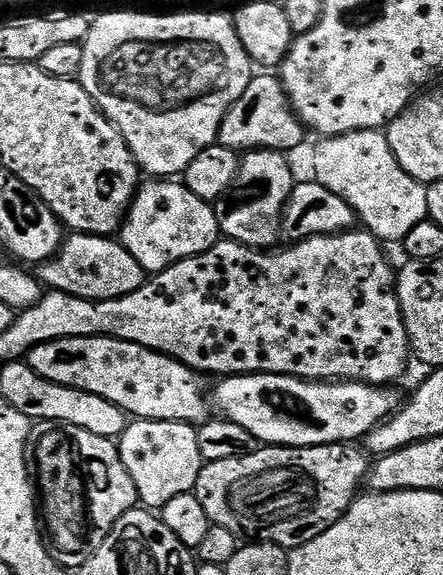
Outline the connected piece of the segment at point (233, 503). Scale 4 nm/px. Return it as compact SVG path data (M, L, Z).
M354 443L299 449L283 445L259 447L252 455L240 459L205 462L193 494L200 499L200 507L204 507L204 515L208 515L211 525L228 527L232 535L247 542L278 545L289 551L304 543L312 543L316 535L324 535L332 523L348 512L350 504L359 496L358 488L367 480L371 464L365 448Z

